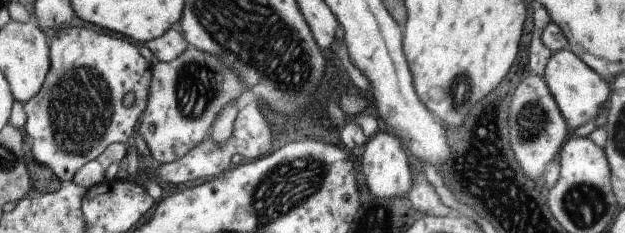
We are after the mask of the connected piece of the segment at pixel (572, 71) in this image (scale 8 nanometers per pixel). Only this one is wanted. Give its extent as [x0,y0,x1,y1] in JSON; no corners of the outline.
[542,50,609,133]

